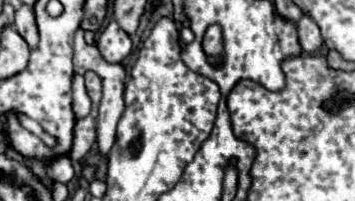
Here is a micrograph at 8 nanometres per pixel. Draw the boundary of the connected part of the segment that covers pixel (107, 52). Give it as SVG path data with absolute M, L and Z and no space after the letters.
M111 21L105 27L105 31L99 35L97 47L105 61L121 63L131 53L131 39L123 29L119 29L119 25L115 21Z

